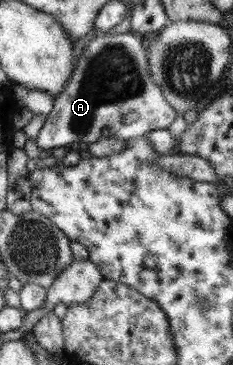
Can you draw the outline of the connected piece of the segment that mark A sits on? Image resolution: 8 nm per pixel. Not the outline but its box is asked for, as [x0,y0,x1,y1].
[35,31,177,153]

